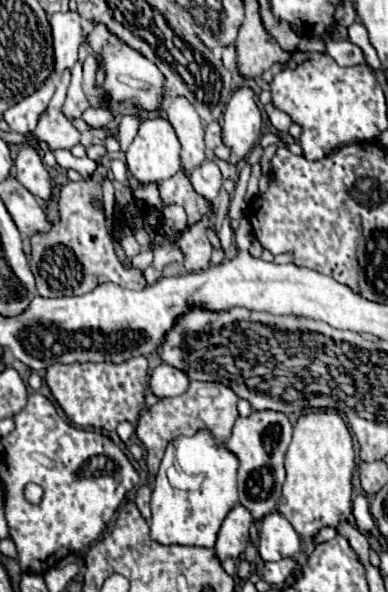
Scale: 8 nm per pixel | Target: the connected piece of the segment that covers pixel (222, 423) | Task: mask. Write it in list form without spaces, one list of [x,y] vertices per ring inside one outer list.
[[[190,382],[188,390],[174,398],[162,398],[158,400],[150,410],[144,410],[140,414],[136,436],[146,448],[146,466],[148,466],[148,482],[152,484],[160,466],[160,460],[164,456],[164,450],[168,442],[172,442],[176,436],[194,436],[200,430],[208,430],[214,436],[214,442],[218,446],[224,446],[230,438],[232,424],[238,418],[238,396],[224,384],[218,382]]]

